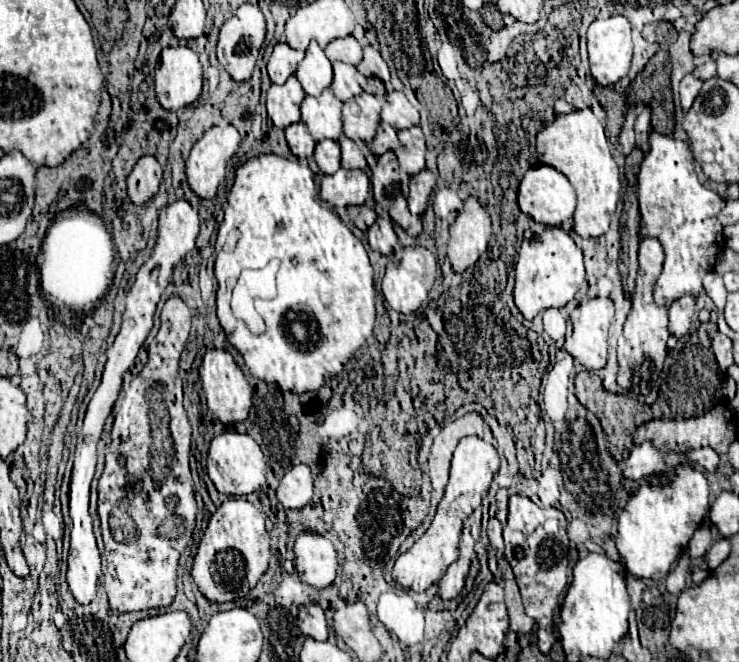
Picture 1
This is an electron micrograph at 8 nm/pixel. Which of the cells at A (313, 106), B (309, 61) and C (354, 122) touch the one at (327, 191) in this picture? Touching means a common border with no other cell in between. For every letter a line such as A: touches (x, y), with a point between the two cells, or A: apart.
A: apart
B: apart
C: apart

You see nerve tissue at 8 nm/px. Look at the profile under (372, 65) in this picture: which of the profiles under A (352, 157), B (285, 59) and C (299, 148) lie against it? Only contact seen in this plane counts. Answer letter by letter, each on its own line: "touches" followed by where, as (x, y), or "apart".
A: apart
B: apart
C: apart

